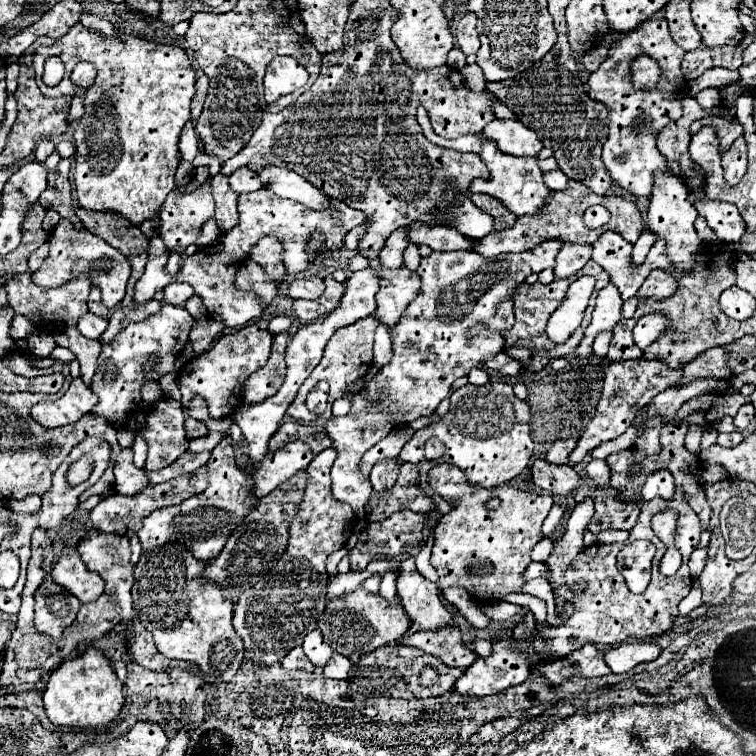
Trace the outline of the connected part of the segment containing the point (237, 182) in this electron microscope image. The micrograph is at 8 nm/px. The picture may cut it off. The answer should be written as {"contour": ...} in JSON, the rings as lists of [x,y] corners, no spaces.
{"contour":[[[237,169],[229,175],[229,185],[235,193],[251,193],[251,191],[257,191],[261,189],[261,181],[257,177],[257,173],[253,169]]]}

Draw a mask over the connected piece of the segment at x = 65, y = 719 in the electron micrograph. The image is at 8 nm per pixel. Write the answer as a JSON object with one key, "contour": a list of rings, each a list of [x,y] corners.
{"contour":[[[87,647],[77,659],[67,659],[59,669],[51,673],[51,679],[43,693],[45,713],[53,725],[95,729],[111,723],[123,707],[123,683],[111,669],[111,661],[103,651]]]}

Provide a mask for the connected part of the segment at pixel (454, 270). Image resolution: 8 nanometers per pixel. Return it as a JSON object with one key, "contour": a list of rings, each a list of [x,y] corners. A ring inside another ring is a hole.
{"contour":[[[551,239],[529,251],[493,259],[485,259],[473,249],[449,253],[433,251],[429,257],[421,259],[417,269],[421,291],[407,305],[391,331],[391,361],[363,387],[363,393],[351,399],[351,411],[341,419],[329,419],[325,427],[331,447],[337,451],[331,481],[333,495],[339,501],[349,503],[357,515],[365,515],[365,505],[373,493],[369,477],[359,469],[365,451],[387,437],[397,425],[409,425],[419,417],[433,415],[437,405],[449,395],[455,379],[465,377],[471,367],[479,367],[485,355],[503,351],[505,339],[501,331],[511,329],[515,323],[511,301],[515,287],[531,273],[553,267],[559,249],[561,241]],[[467,279],[471,279],[471,297],[459,297],[461,291],[457,285]],[[473,325],[483,325],[485,335],[467,335],[467,329]]]}

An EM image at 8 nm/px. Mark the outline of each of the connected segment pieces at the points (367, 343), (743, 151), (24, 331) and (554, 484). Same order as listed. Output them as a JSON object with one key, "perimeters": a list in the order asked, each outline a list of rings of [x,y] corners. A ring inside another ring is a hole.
{"perimeters":[[[[365,317],[361,321],[357,321],[357,325],[349,325],[345,329],[339,329],[327,343],[325,347],[325,353],[323,353],[323,359],[321,363],[313,369],[311,377],[303,383],[303,387],[299,389],[295,397],[295,401],[289,405],[287,413],[293,419],[299,419],[299,421],[327,421],[332,416],[332,404],[335,399],[341,399],[343,397],[343,391],[347,385],[355,383],[357,379],[361,379],[367,371],[369,371],[369,365],[373,363],[373,333],[375,333],[375,327],[379,325],[379,319],[377,317]],[[325,379],[329,385],[331,385],[331,393],[329,393],[328,406],[323,415],[305,415],[305,397],[307,393],[313,389],[313,385],[317,381]]],[[[737,137],[731,149],[727,153],[723,153],[721,157],[721,167],[725,173],[725,181],[729,185],[737,185],[741,181],[741,177],[747,171],[747,145],[743,137]]],[[[15,315],[13,321],[11,321],[11,329],[9,329],[9,337],[13,341],[19,341],[19,339],[27,339],[31,333],[33,333],[35,325],[27,319],[27,317],[21,317],[21,315]]],[[[535,459],[531,463],[531,481],[555,495],[567,495],[569,491],[577,489],[583,479],[573,471],[569,465],[553,465],[545,459]]]]}

